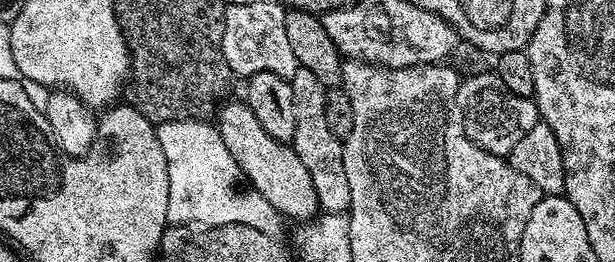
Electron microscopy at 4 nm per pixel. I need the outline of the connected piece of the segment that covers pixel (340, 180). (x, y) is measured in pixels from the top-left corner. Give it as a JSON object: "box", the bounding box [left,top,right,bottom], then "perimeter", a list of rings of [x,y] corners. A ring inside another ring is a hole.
{"box":[288,67,350,214],"perimeter":[[[301,67],[288,80],[296,99],[296,135],[292,144],[296,155],[300,155],[300,163],[304,163],[304,167],[308,167],[308,175],[312,175],[319,210],[322,213],[345,214],[350,207],[350,192],[348,174],[344,172],[344,141],[328,127],[325,115],[327,88],[320,83],[320,79],[316,79],[316,75],[312,75],[312,71]]]}

